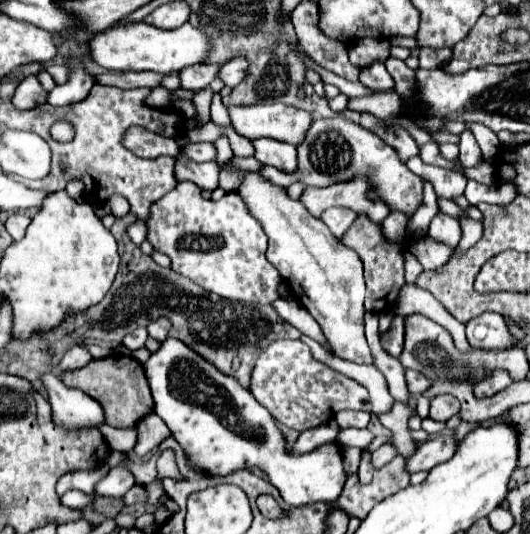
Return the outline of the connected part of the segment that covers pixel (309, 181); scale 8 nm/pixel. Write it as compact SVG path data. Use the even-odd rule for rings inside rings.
M344 117L318 119L312 123L304 143L298 145L298 171L294 175L276 171L270 165L262 165L258 173L266 181L280 187L288 187L296 181L312 187L328 187L334 183L350 181L354 177L366 177L370 187L390 207L390 211L400 211L406 217L412 217L416 209L422 205L422 179L414 175L398 159L398 153L378 135L366 131L362 125Z

